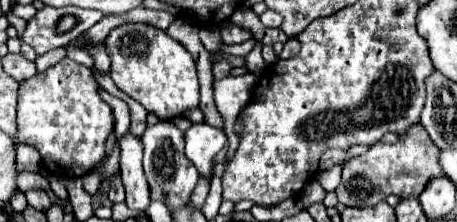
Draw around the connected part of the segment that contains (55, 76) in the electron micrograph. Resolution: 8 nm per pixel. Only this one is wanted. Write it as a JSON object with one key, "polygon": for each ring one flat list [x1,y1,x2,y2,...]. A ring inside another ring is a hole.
{"polygon":[[65,57,49,71,19,83,17,141,37,147,43,167,61,179,83,177,105,157,105,141,113,125,111,105,101,99,91,69,81,63]]}

